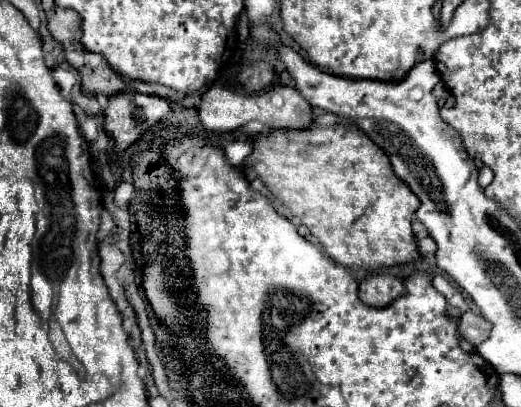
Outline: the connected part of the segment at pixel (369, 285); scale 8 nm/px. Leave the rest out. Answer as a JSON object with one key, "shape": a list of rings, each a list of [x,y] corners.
{"shape":[[[371,275],[359,287],[361,301],[373,307],[387,307],[387,303],[393,303],[395,297],[403,293],[405,293],[403,281],[391,275]]]}

